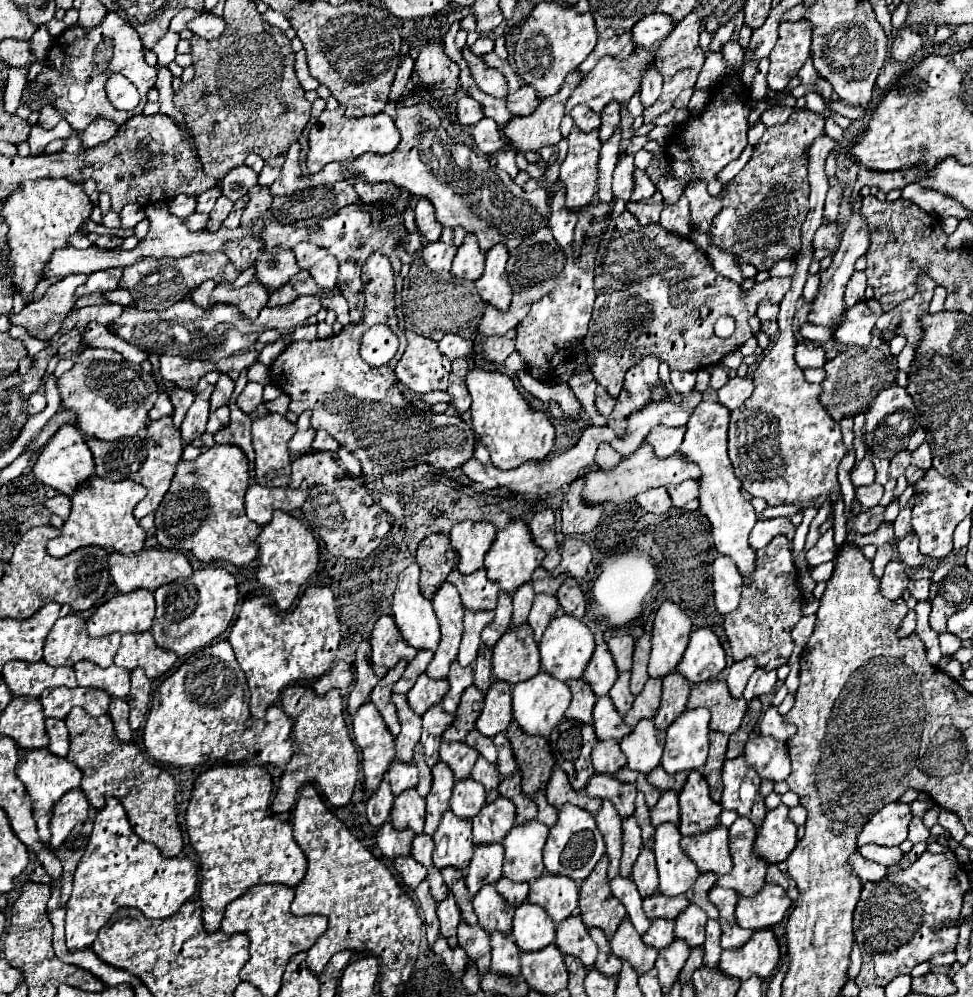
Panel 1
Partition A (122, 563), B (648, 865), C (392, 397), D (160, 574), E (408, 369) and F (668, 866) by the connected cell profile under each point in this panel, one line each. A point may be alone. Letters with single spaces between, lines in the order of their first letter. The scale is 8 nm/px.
A D
B
C
E
F

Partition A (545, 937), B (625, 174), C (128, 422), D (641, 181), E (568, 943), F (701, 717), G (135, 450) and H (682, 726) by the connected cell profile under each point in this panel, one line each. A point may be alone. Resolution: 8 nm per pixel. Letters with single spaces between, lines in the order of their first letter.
A
B
C
D
E
F H
G

